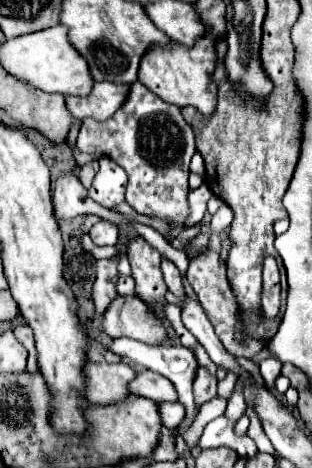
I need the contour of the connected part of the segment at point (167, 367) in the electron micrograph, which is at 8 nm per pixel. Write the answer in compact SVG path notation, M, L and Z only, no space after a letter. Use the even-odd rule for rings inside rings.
M114 339L108 349L114 351L116 355L120 355L120 357L128 357L128 359L136 361L140 367L146 367L150 371L156 371L156 373L168 377L174 383L176 391L178 391L178 401L186 407L186 417L184 417L184 421L180 425L180 433L186 431L192 425L192 421L196 417L196 403L194 403L194 395L192 395L192 381L196 379L198 363L196 363L196 357L194 357L194 353L190 349L186 349L182 345L168 345L168 343L166 345L146 345L146 343L132 341L132 339Z

